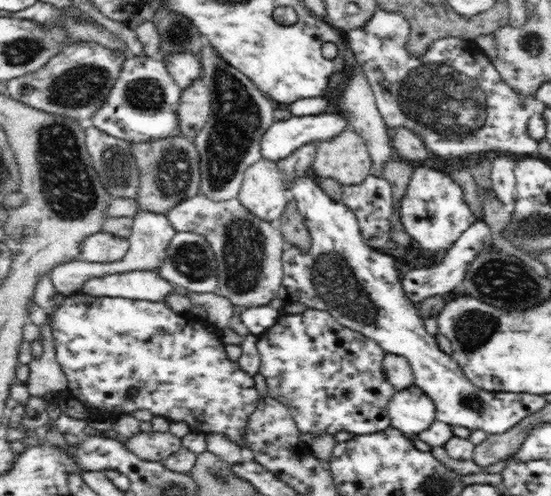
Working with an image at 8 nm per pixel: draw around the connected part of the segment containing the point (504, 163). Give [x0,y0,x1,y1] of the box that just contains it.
[491,155,517,208]

